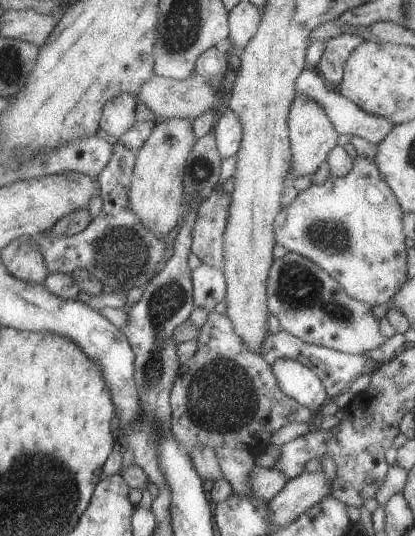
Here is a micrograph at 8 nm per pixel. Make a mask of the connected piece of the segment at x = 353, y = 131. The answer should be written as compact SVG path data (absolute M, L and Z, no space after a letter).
M305 69L299 74L299 77L296 79L296 91L299 94L308 95L315 102L322 105L339 135L346 133L349 135L359 135L359 137L367 139L369 143L377 145L393 129L394 125L391 121L363 111L358 105L355 105L350 99L339 93L336 88L330 86L316 69Z

